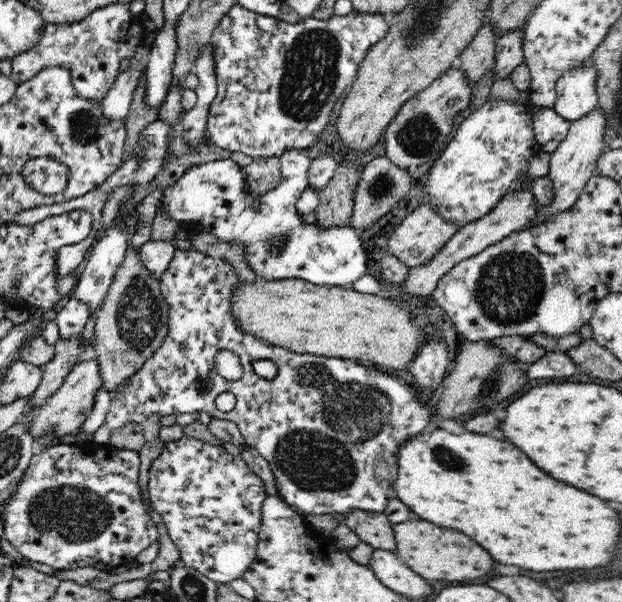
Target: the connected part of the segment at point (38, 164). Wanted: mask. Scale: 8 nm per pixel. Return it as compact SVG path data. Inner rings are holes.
M29 160L21 173L25 181L42 194L58 194L62 188L66 188L66 166L56 160Z

